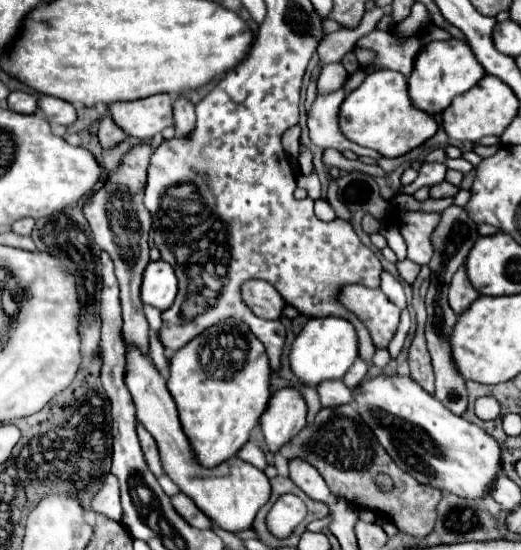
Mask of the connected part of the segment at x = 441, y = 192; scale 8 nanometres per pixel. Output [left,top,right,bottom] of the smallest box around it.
[429,180,459,198]

